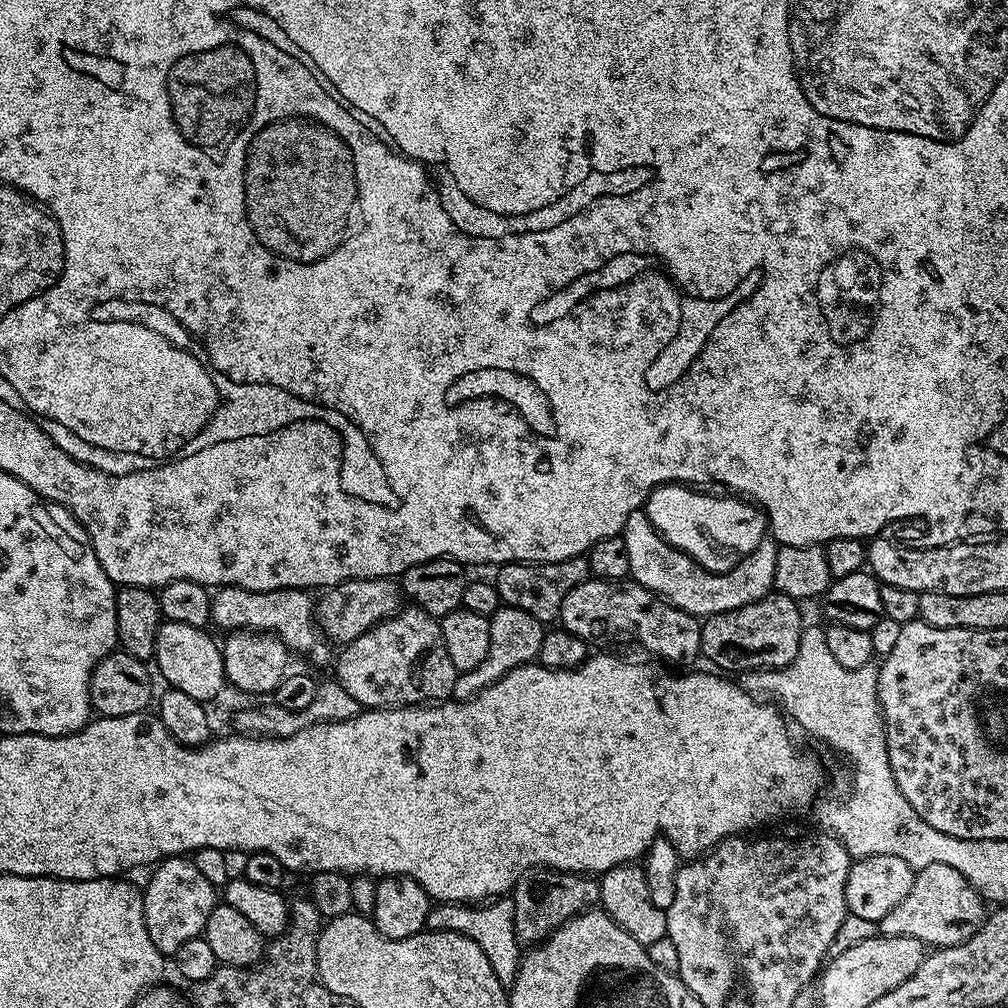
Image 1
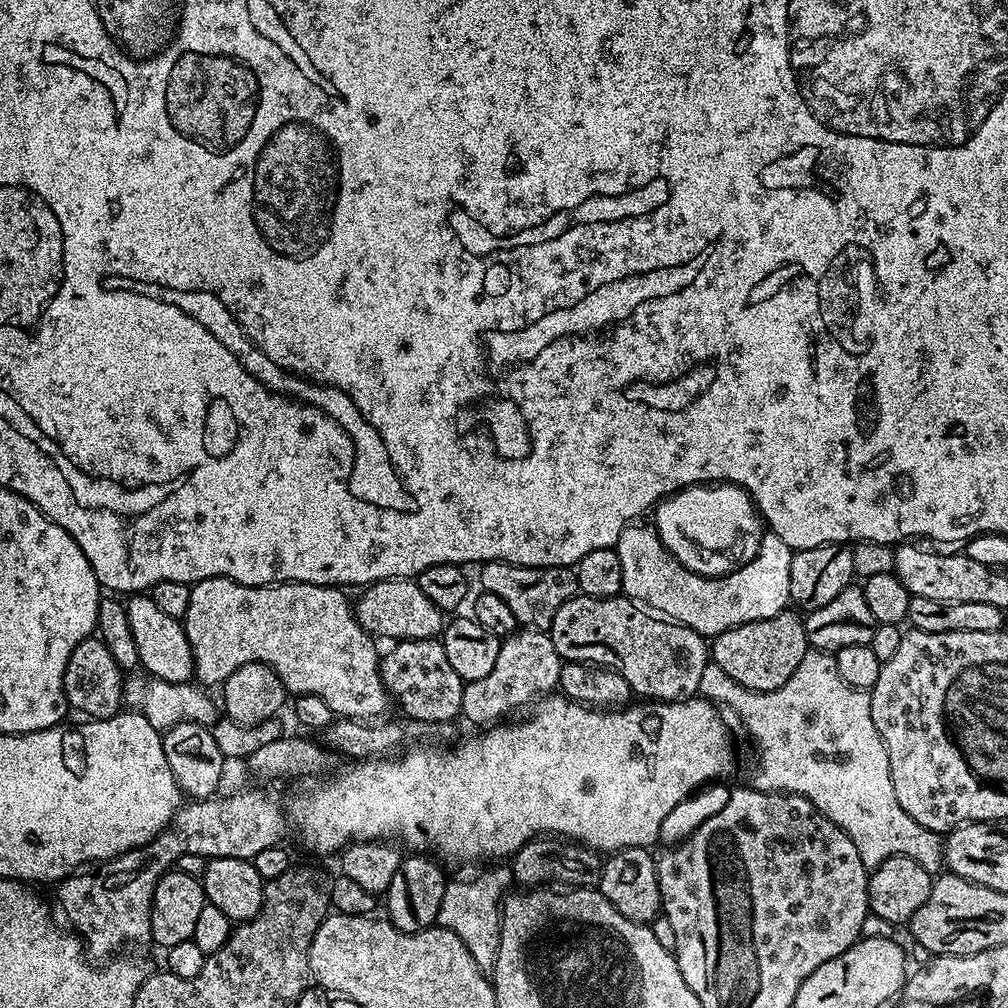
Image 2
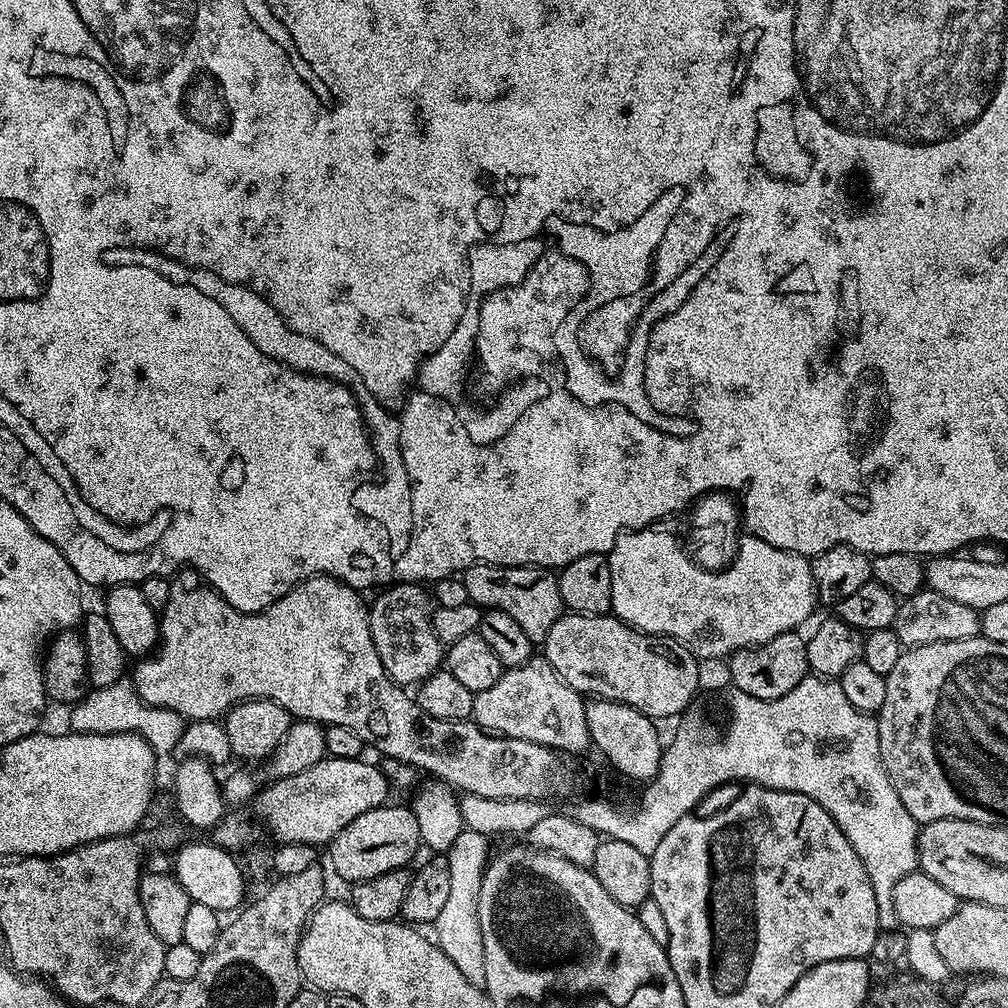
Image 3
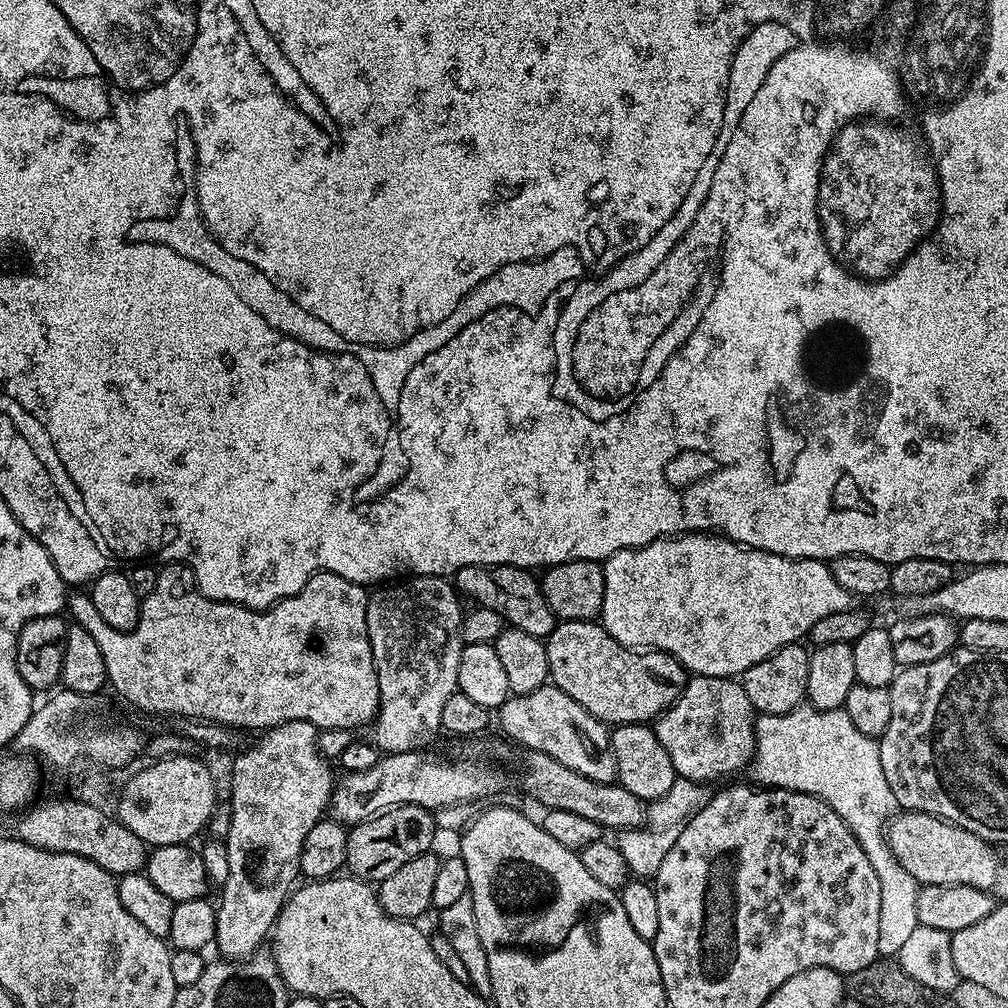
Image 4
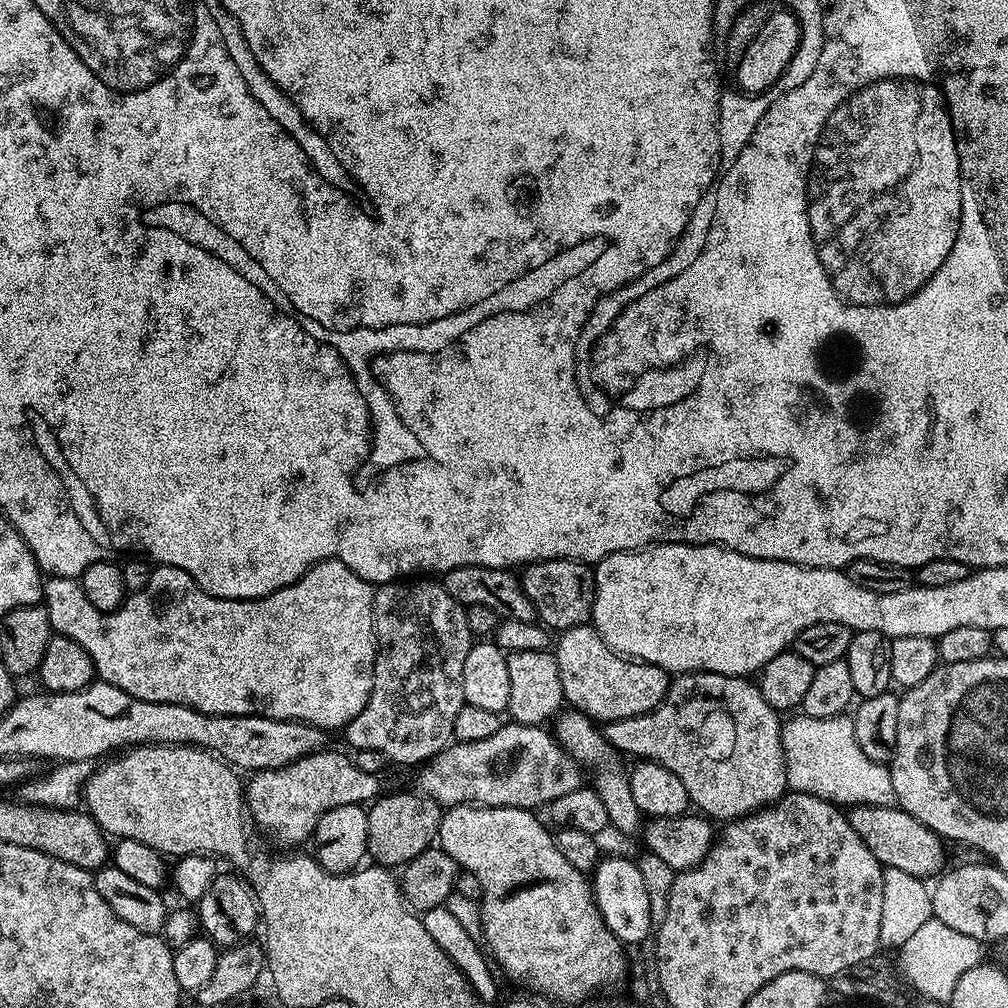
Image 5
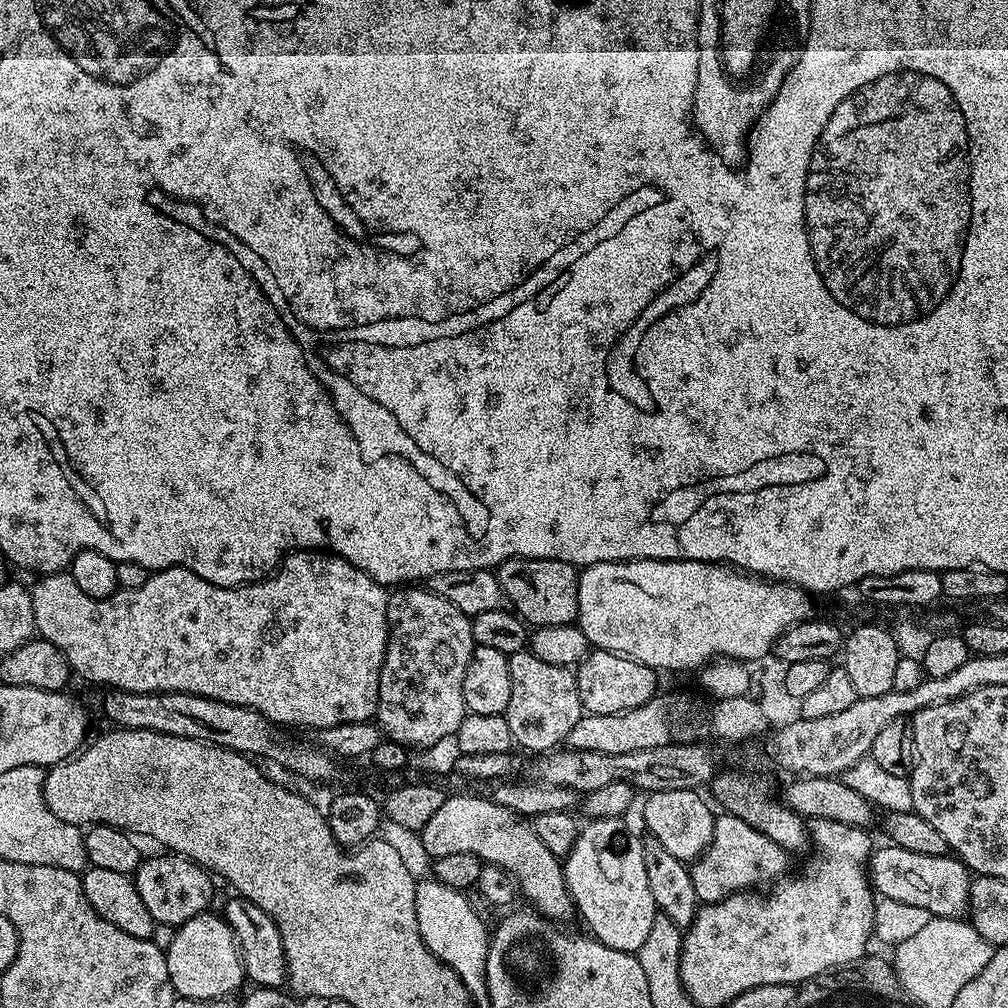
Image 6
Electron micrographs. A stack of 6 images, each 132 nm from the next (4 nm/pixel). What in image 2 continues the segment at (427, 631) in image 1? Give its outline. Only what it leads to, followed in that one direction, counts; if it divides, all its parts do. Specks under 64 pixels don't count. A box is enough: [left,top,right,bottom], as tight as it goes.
[380,639,465,724]

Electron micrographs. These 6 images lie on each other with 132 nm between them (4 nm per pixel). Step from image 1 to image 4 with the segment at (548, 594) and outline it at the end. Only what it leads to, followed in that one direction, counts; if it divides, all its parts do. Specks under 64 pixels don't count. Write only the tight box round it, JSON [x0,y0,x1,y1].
[454,564,558,638]

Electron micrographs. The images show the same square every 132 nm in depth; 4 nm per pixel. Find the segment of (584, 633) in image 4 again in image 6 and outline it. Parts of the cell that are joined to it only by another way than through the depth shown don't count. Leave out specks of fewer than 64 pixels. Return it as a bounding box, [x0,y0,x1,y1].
[575,651,658,716]

